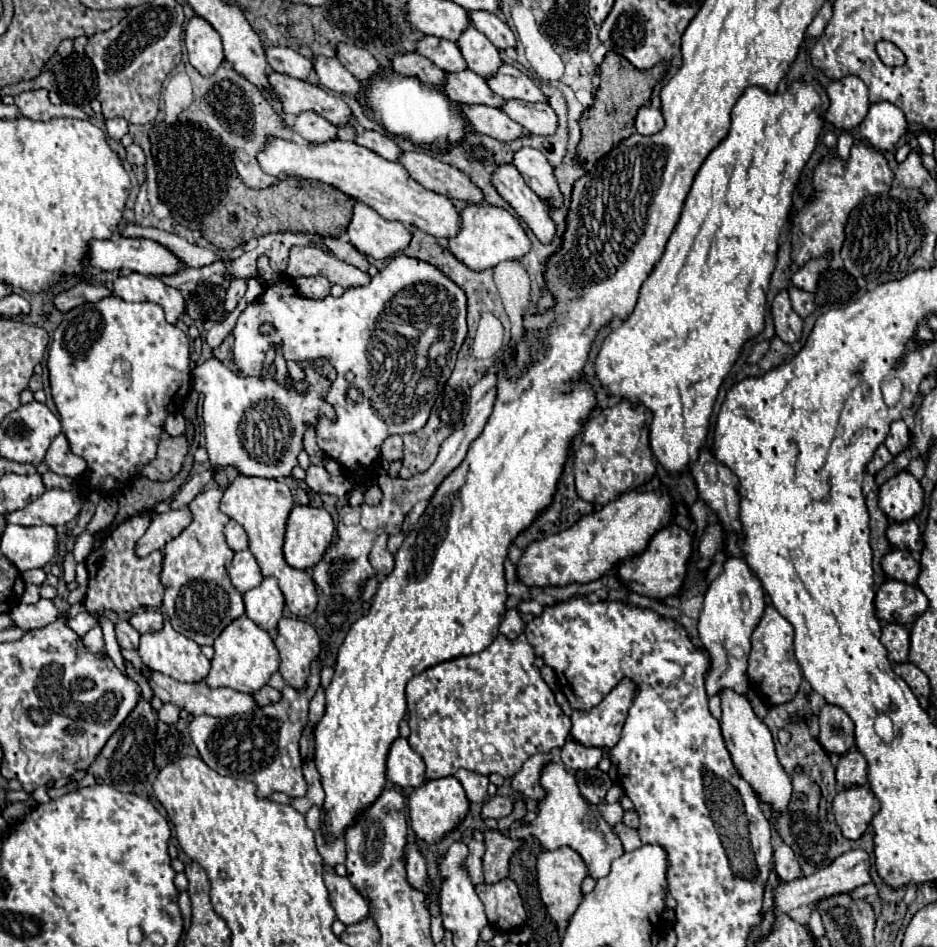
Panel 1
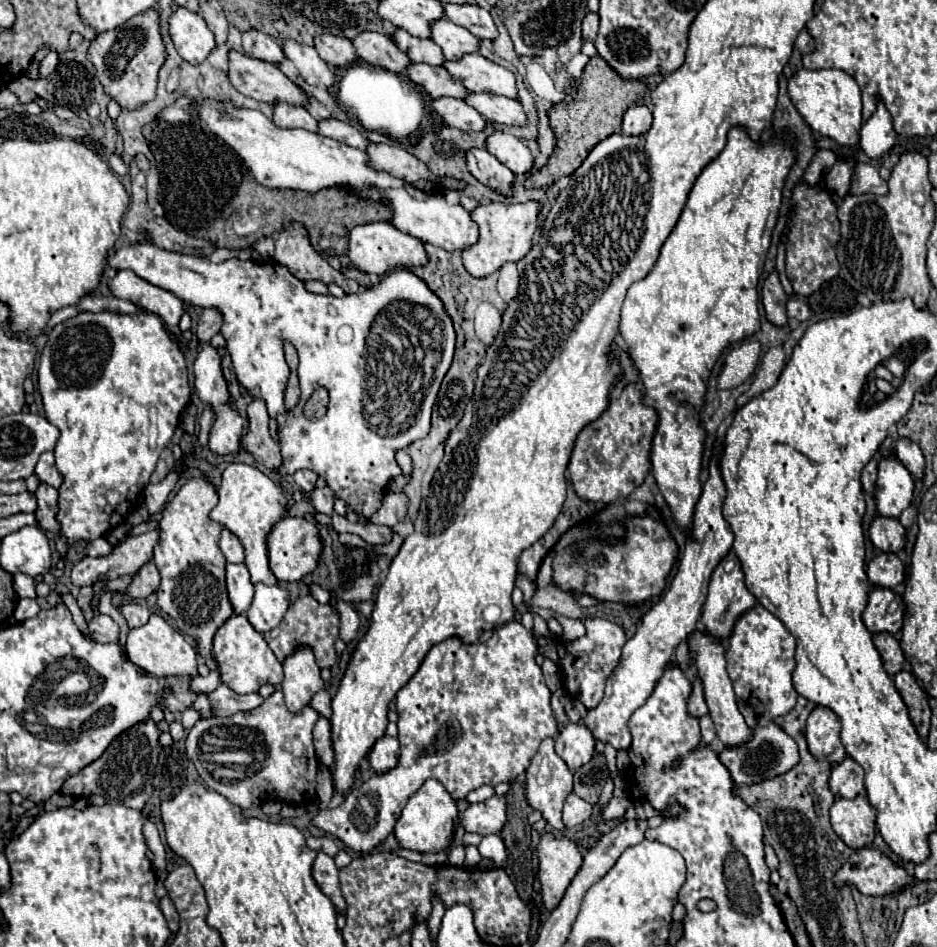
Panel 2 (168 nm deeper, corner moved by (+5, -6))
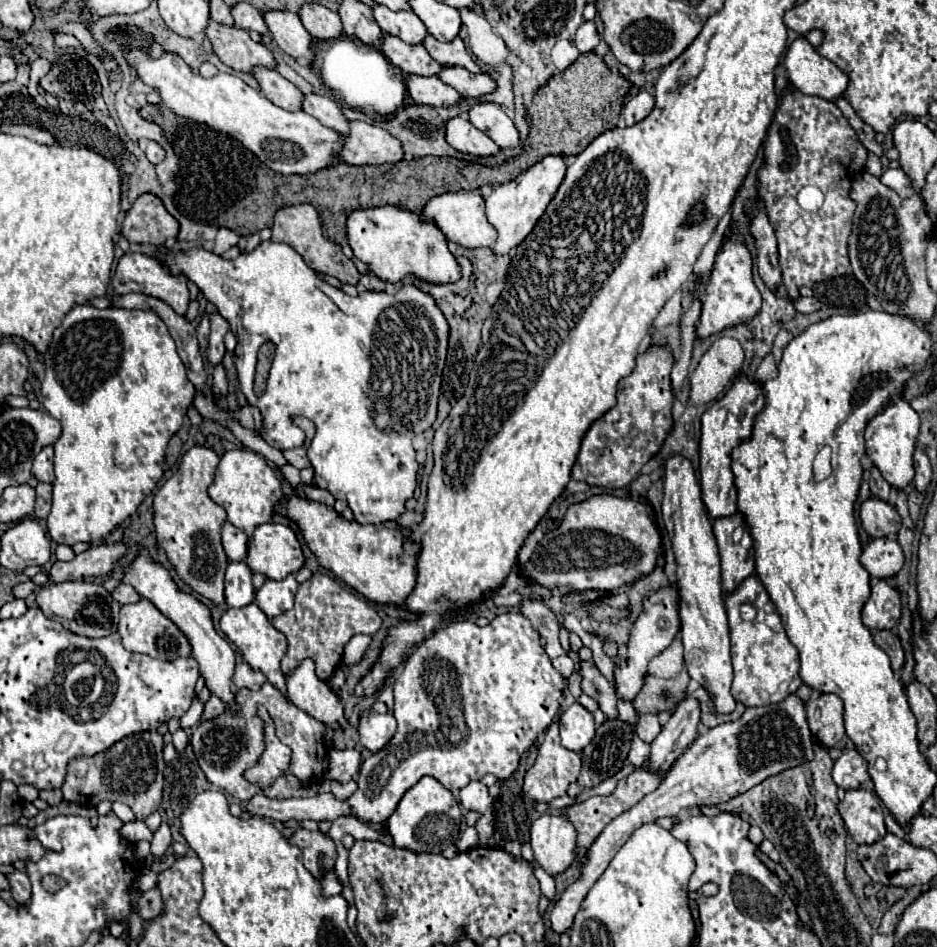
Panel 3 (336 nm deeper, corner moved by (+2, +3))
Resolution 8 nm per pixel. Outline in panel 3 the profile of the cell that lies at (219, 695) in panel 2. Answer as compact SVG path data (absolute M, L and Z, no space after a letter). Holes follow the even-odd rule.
M210 697L210 701L204 705L204 713L202 713L202 721L208 721L208 719L214 719L218 715L222 715L222 711L226 709L226 705L218 699L218 697Z

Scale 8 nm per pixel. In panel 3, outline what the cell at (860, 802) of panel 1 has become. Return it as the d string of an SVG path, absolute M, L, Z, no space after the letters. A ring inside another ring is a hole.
M866 789L846 791L844 801L838 803L844 825L856 843L876 843L886 835L884 813L876 793Z

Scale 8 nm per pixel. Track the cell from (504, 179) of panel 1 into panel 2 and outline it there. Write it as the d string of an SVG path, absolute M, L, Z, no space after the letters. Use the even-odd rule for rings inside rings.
M471 148L467 152L467 166L469 172L487 188L501 196L511 196L513 184L515 184L515 174L501 164L491 152Z

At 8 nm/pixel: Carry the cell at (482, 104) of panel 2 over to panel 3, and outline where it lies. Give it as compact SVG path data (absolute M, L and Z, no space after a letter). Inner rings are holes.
M446 67L436 75L446 85L454 87L462 97L482 97L494 89L494 81L486 73L468 73L464 67Z

